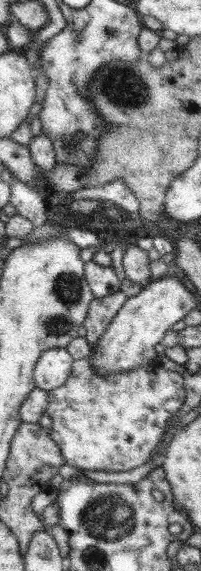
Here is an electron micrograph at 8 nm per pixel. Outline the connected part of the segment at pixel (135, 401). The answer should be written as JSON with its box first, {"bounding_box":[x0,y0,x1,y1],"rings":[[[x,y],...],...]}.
{"bounding_box":[45,290,185,472],"rings":[[[119,290],[92,299],[84,321],[84,336],[91,346],[91,353],[85,359],[73,360],[65,385],[47,393],[45,412],[52,419],[49,435],[60,447],[65,463],[77,469],[121,472],[148,463],[151,452],[167,428],[169,418],[185,403],[184,375],[159,369],[156,362],[105,378],[97,376],[90,367],[97,340],[127,298]]]}

